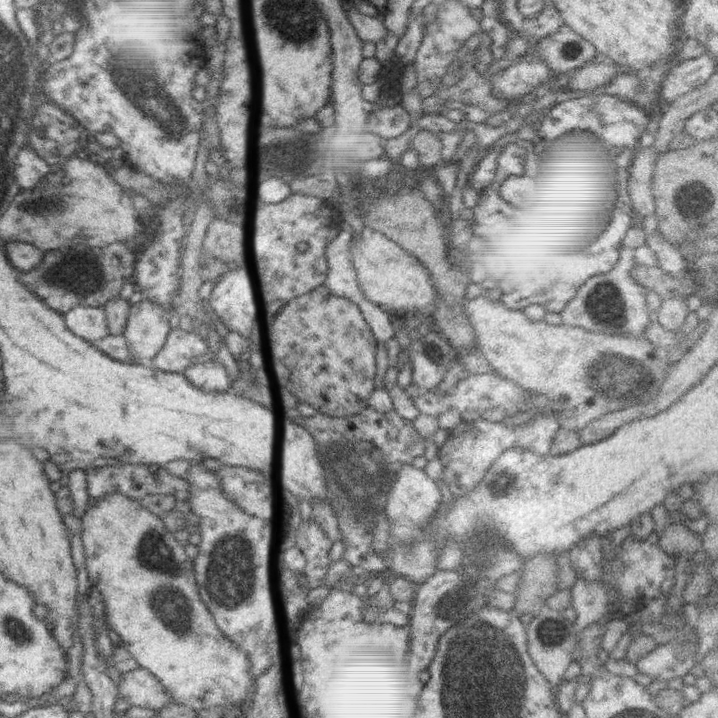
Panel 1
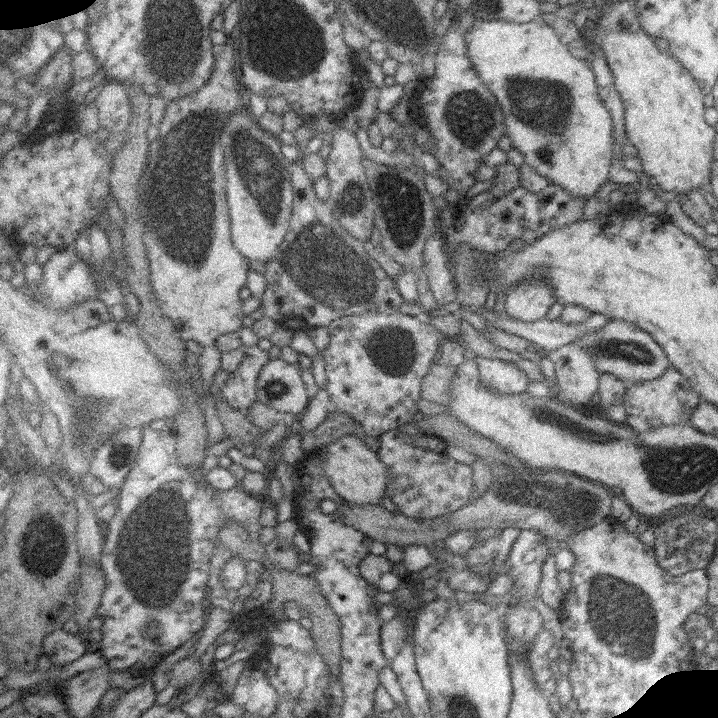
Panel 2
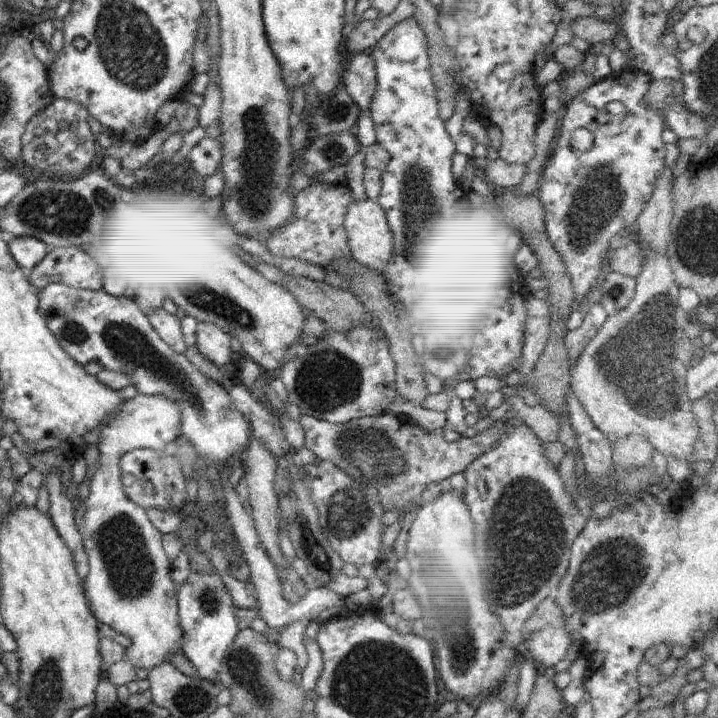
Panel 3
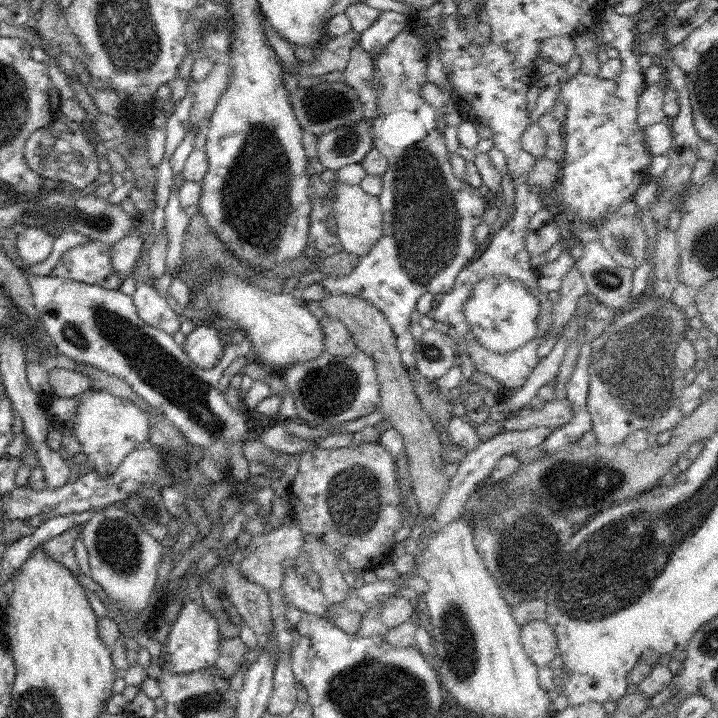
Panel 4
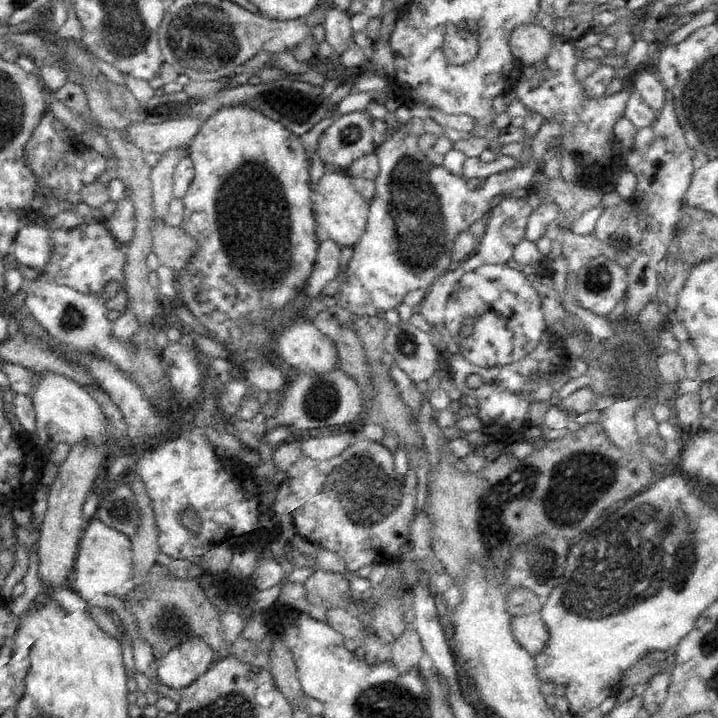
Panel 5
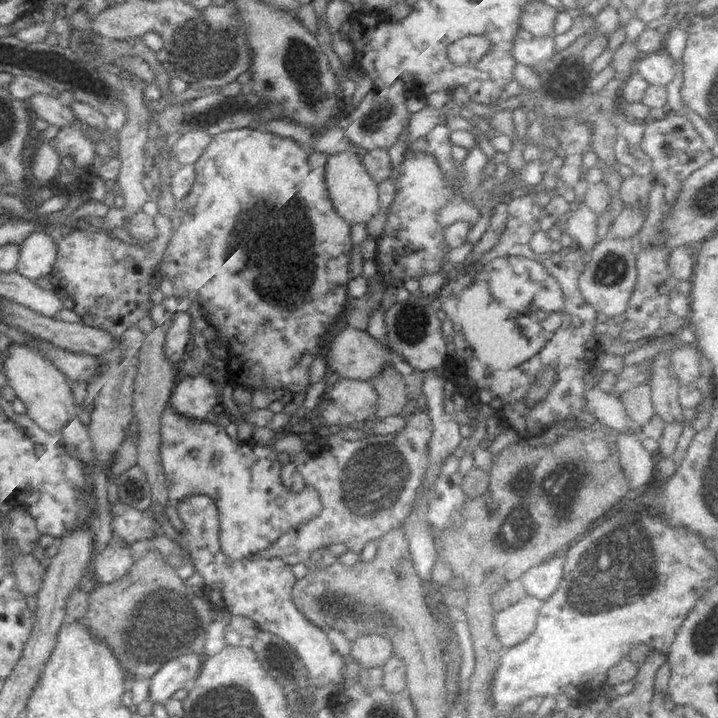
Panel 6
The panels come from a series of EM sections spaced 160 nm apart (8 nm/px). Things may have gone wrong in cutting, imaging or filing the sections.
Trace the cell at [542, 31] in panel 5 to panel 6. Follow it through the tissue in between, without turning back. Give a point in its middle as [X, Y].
[537, 18]

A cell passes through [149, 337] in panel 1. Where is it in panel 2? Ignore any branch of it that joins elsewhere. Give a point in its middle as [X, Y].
[576, 377]

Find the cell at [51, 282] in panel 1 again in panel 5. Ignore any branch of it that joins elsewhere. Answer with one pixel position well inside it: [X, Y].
[86, 258]

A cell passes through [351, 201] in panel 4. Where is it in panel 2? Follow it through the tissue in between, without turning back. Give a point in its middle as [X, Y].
[355, 472]

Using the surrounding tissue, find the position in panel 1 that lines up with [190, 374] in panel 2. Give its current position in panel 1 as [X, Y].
[517, 375]

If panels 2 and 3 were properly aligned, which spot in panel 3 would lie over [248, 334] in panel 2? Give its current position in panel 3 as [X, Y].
[472, 406]

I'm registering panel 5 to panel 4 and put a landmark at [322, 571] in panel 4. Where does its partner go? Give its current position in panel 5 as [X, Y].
[331, 567]

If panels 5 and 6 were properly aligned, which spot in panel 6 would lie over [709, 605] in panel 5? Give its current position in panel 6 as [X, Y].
[708, 601]

